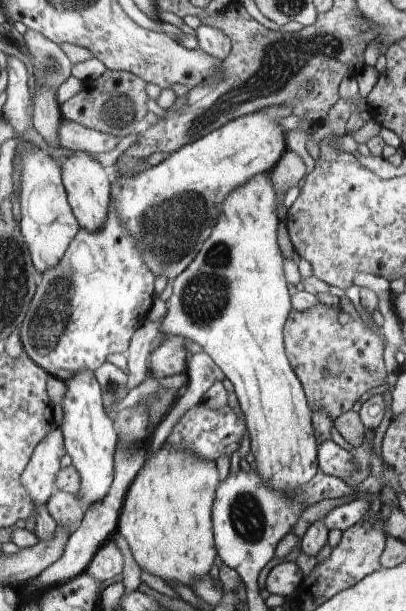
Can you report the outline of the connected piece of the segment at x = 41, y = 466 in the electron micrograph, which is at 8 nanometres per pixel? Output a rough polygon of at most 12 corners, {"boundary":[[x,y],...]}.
{"boundary":[[62,427],[35,450],[23,474],[36,507],[57,490],[68,454]]}

